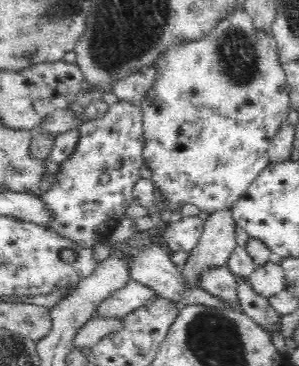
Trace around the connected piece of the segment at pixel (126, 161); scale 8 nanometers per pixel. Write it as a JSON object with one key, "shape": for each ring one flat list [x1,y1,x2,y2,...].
{"shape":[[127,101,111,105,110,111,97,119,85,118,79,126,79,137,70,156,60,164,60,170,48,177,50,186,37,197,47,212,44,225,56,236,80,248,94,248,100,240,108,239,118,222,125,216,130,204,136,202,133,191,136,180,140,178,140,168,145,165,143,111,140,106]]}

